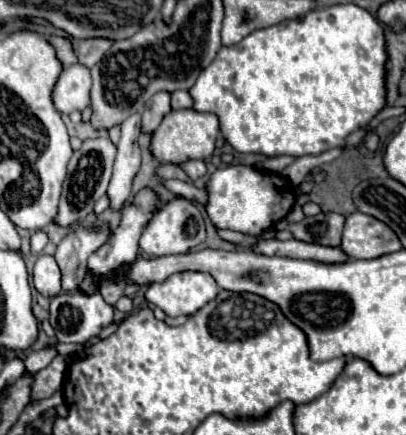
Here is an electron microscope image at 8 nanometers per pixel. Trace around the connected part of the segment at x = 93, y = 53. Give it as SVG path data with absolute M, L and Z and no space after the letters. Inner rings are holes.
M93 37L93 39L83 39L79 43L79 51L77 51L77 57L79 57L79 63L83 63L85 67L93 67L97 65L103 55L107 53L107 49L113 45L113 41L107 41L107 39L101 39L101 37Z

